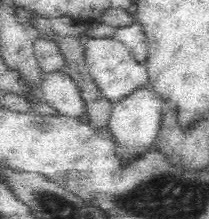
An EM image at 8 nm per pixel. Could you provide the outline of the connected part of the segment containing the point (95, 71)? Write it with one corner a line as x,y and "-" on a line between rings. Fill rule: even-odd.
114,37
112,39
84,39
84,47
86,47
86,65
88,65
88,73
94,81
94,85
98,87
100,95
110,103
122,103
124,99
130,99
130,95
136,95
138,91
146,91
152,87
150,83
150,75
146,65
138,63
132,53
118,43

